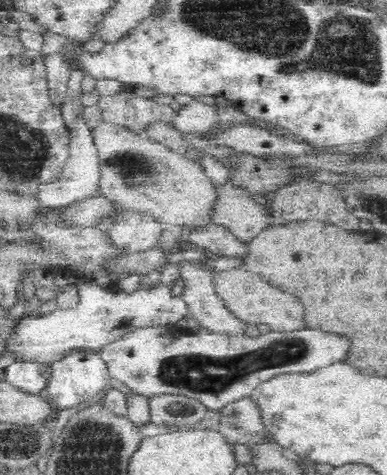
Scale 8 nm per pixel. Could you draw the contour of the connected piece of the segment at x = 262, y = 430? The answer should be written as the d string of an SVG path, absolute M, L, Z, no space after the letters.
M251 396L227 403L220 411L216 429L231 444L239 443L251 447L260 443L277 445L276 438L262 420L260 408Z

